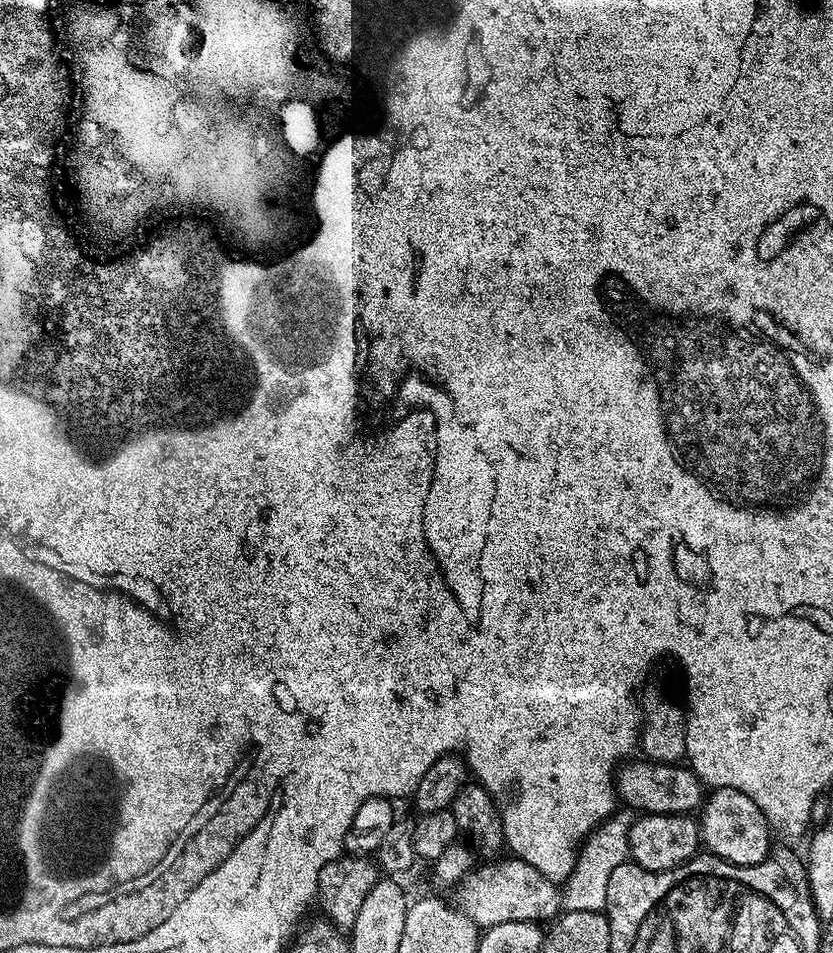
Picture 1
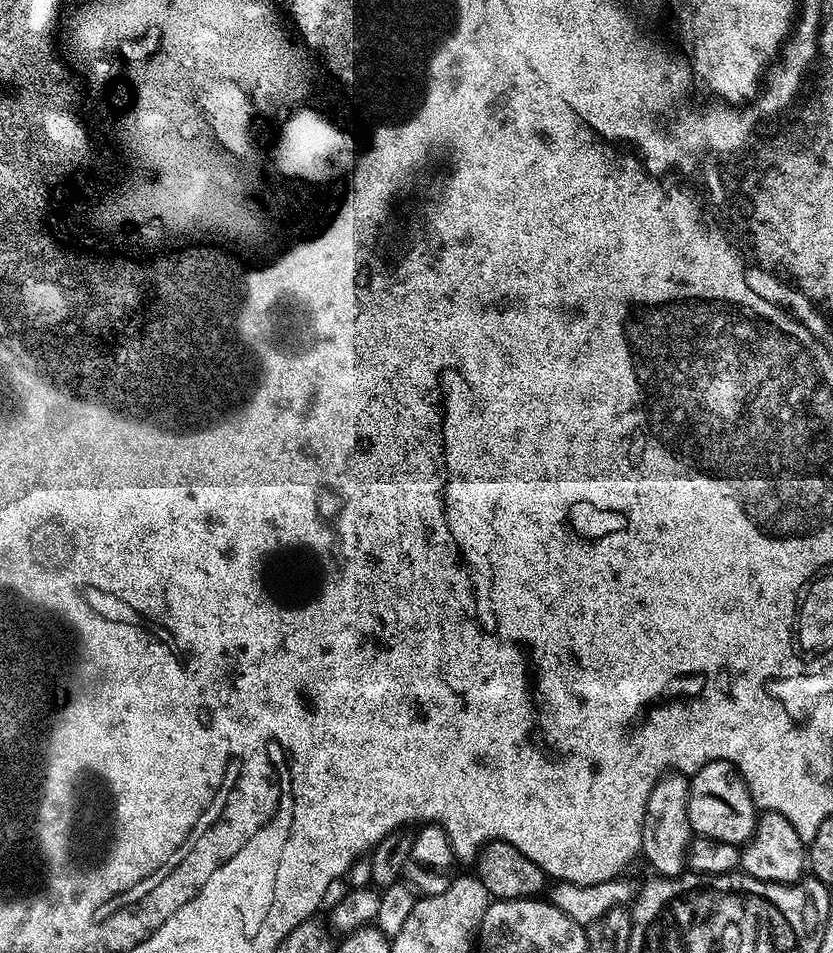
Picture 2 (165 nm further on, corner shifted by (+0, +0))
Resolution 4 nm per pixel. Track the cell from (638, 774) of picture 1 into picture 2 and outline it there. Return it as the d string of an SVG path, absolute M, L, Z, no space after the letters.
M715 760L691 773L688 817L695 835L743 846L756 828L758 809L736 767L725 760Z

